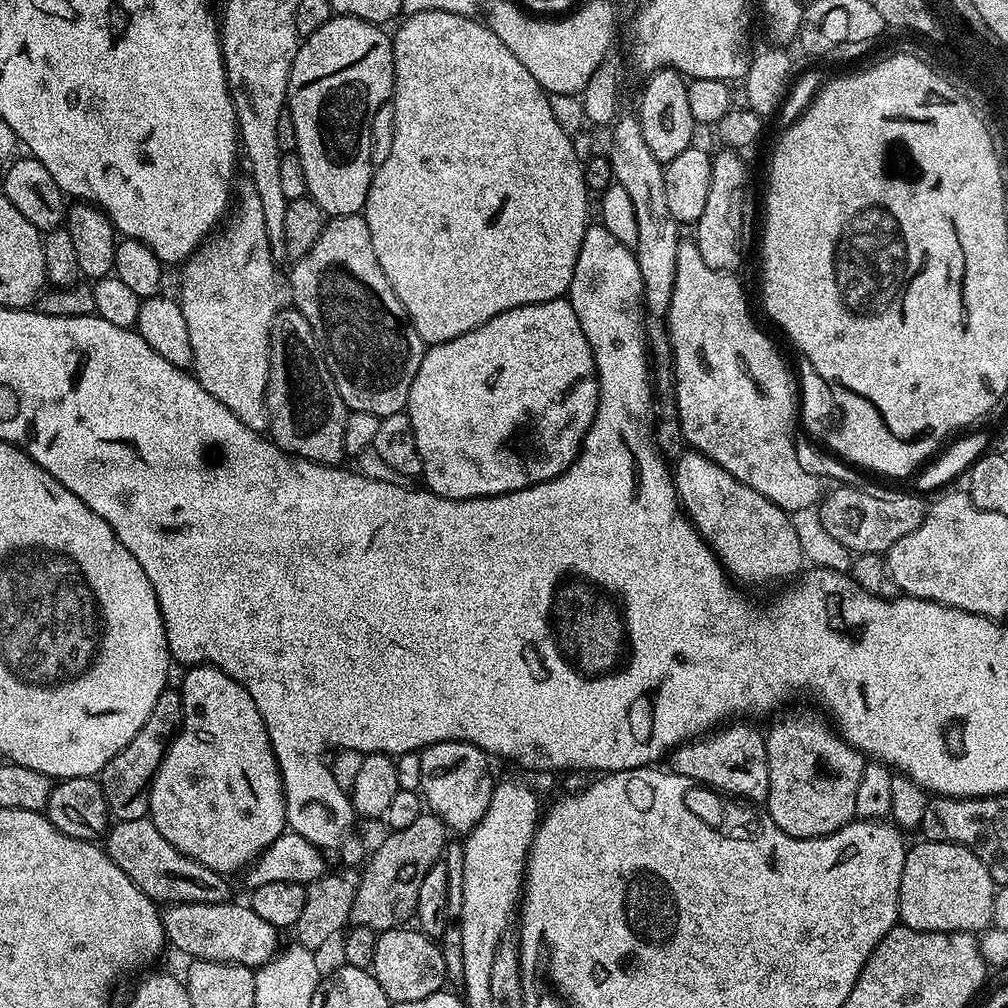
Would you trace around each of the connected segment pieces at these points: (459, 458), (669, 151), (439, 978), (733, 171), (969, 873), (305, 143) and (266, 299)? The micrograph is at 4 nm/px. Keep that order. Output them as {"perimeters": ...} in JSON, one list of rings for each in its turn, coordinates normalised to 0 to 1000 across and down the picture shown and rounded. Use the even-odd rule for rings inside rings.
{"perimeters":[[[[557,296],[507,306],[446,339],[428,342],[422,348],[419,359],[415,363],[415,371],[411,371],[403,406],[407,423],[411,425],[411,438],[415,438],[415,450],[419,450],[419,476],[425,479],[422,480],[424,487],[447,496],[465,496],[513,488],[558,471],[575,449],[579,433],[591,414],[594,398],[595,384],[591,374],[591,360],[587,354],[587,344],[585,339],[581,339],[581,331],[577,331],[577,319],[573,319],[573,312],[569,312],[569,304],[564,302],[563,297]]],[[[655,67],[642,76],[635,91],[635,128],[645,153],[656,163],[664,163],[677,149],[688,146],[687,130],[692,127],[690,118],[685,113],[685,100],[681,98],[683,79],[667,67]]],[[[409,919],[384,921],[374,928],[367,961],[375,978],[379,978],[386,993],[393,998],[399,994],[415,994],[415,990],[427,990],[427,986],[438,983],[444,972],[439,939],[420,924],[405,920]]],[[[714,149],[706,155],[704,189],[696,216],[688,223],[688,241],[700,264],[708,268],[729,271],[738,258],[738,197],[742,194],[742,167],[733,150]]],[[[917,833],[900,842],[893,876],[892,916],[912,925],[963,925],[971,927],[984,917],[984,900],[990,878],[984,874],[978,859],[953,837]]],[[[330,14],[312,34],[301,37],[296,54],[292,58],[292,65],[288,69],[286,78],[286,98],[284,100],[285,110],[290,112],[292,121],[292,133],[294,134],[293,154],[300,161],[300,169],[304,173],[304,185],[306,194],[326,215],[330,214],[352,214],[360,211],[361,201],[367,188],[367,181],[371,170],[371,158],[369,159],[369,122],[377,111],[377,106],[384,104],[389,98],[389,85],[393,82],[391,73],[391,54],[389,53],[389,36],[381,33],[382,29],[376,24],[368,24],[354,16],[338,16]]],[[[242,181],[239,187],[237,184],[236,193],[232,198],[232,213],[217,229],[207,234],[178,267],[177,301],[181,315],[185,315],[185,327],[188,331],[188,368],[204,387],[204,391],[216,395],[216,399],[220,399],[220,403],[224,403],[224,407],[228,407],[232,415],[244,419],[244,423],[257,430],[261,430],[266,423],[264,379],[268,371],[268,323],[276,309],[274,266],[276,260],[270,254],[268,236],[264,236],[264,216],[260,216],[260,200],[256,197],[256,188],[252,188],[249,181]]]]}

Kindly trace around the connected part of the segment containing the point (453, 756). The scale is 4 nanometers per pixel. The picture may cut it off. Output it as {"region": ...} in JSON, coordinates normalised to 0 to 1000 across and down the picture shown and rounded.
{"region":[[[443,734],[428,738],[416,749],[419,762],[416,787],[424,805],[438,812],[440,818],[449,826],[467,825],[482,806],[482,800],[486,800],[488,791],[490,773],[488,774],[488,766],[484,763],[484,747],[460,734]]]}

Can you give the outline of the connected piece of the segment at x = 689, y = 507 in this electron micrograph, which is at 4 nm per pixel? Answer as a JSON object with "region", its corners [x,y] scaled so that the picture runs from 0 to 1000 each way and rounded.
{"region":[[[689,446],[676,448],[669,457],[667,477],[671,479],[671,493],[675,495],[679,511],[687,517],[690,529],[701,538],[719,567],[731,580],[766,579],[769,575],[785,576],[795,570],[800,557],[796,542],[792,538],[792,530],[788,530],[785,511],[764,498],[764,494],[752,490],[752,486],[744,486],[744,482],[732,478],[728,470],[716,466],[716,462]]]}

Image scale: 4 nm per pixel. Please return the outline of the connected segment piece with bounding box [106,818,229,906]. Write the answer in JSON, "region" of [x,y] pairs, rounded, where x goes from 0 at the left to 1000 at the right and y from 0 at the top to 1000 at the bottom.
{"region":[[[150,812],[112,816],[105,825],[106,833],[107,850],[121,863],[121,867],[125,867],[125,871],[129,871],[137,883],[160,898],[220,897],[227,892],[226,877],[222,874],[225,872],[169,839]]]}

